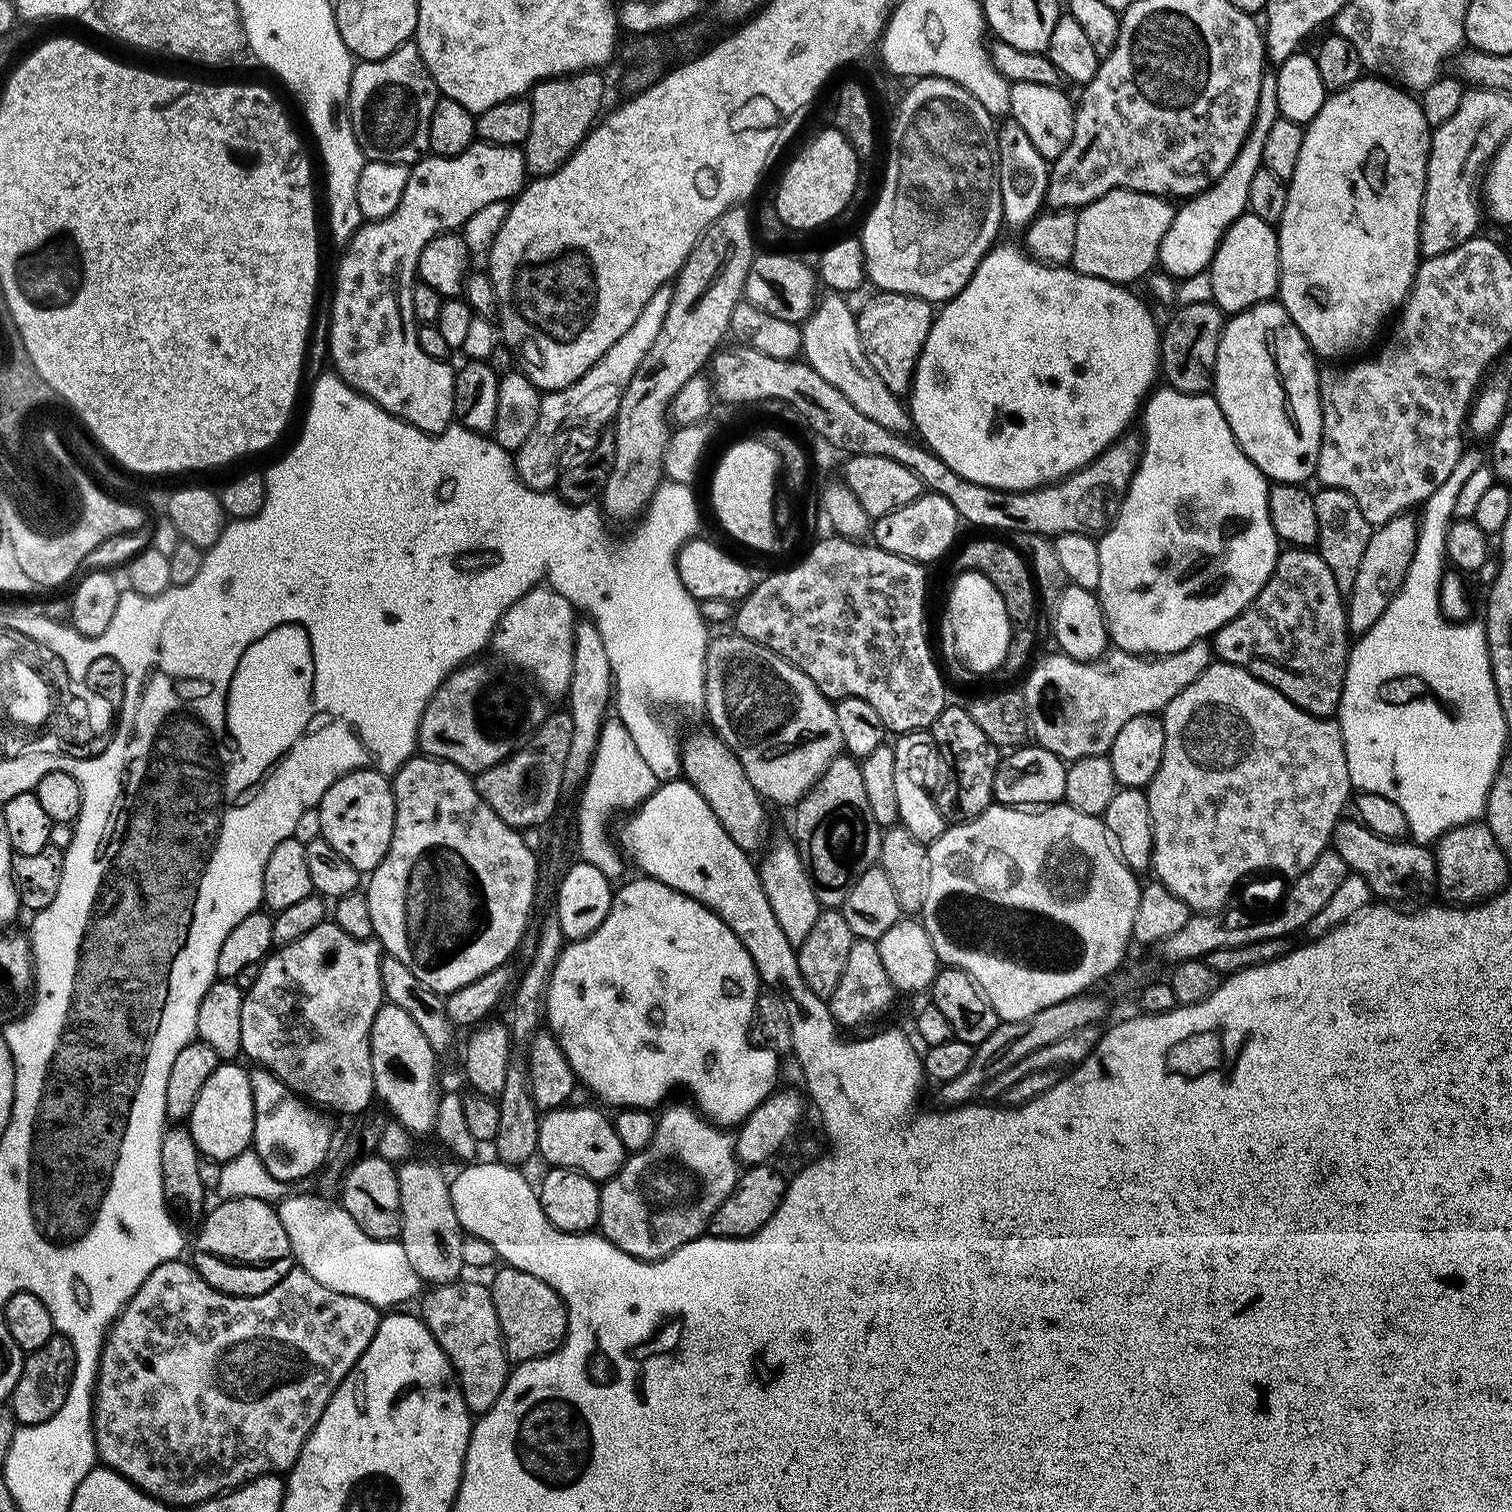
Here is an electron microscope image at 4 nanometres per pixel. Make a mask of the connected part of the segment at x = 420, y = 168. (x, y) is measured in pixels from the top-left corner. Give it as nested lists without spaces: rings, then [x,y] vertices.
[[[474,142],[466,150],[462,150],[462,154],[457,156],[433,156],[425,155],[424,159],[416,161],[411,165],[409,171],[409,180],[406,182],[405,192],[402,194],[401,201],[398,206],[388,217],[382,217],[380,220],[368,220],[361,223],[360,227],[353,232],[345,246],[344,253],[340,256],[340,265],[336,268],[336,289],[332,292],[332,317],[328,320],[328,352],[332,355],[331,367],[337,376],[342,377],[351,388],[356,392],[361,392],[368,400],[372,400],[379,408],[386,410],[390,415],[397,416],[399,420],[405,420],[406,423],[412,424],[420,432],[429,434],[439,434],[445,432],[454,420],[454,382],[456,381],[456,372],[451,368],[451,363],[443,360],[435,360],[430,358],[430,354],[426,354],[422,350],[422,346],[418,346],[418,334],[416,329],[418,321],[415,318],[414,306],[411,305],[412,287],[417,283],[418,258],[422,254],[422,250],[432,241],[435,236],[445,235],[449,230],[463,229],[464,223],[470,218],[470,214],[474,214],[478,210],[482,210],[482,206],[490,206],[490,202],[513,201],[526,187],[526,179],[529,175],[528,167],[524,164],[524,149],[517,146],[507,148],[506,146],[494,146],[483,142]]]

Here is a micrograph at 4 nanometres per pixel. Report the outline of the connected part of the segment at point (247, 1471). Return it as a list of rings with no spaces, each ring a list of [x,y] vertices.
[[[177,1258],[158,1266],[138,1286],[135,1294],[128,1299],[128,1304],[120,1315],[112,1321],[104,1338],[104,1349],[100,1355],[100,1369],[96,1371],[96,1391],[92,1405],[92,1433],[96,1435],[96,1454],[99,1463],[105,1468],[113,1468],[122,1474],[136,1488],[141,1488],[148,1496],[172,1505],[173,1509],[191,1509],[193,1504],[201,1504],[223,1496],[234,1488],[241,1488],[259,1476],[287,1473],[298,1458],[306,1438],[314,1430],[316,1423],[322,1418],[322,1410],[330,1402],[334,1390],[350,1374],[350,1370],[362,1358],[366,1346],[374,1338],[382,1319],[381,1309],[366,1302],[362,1298],[354,1298],[350,1294],[338,1294],[338,1290],[330,1290],[318,1282],[299,1266],[293,1266],[266,1294],[257,1296],[227,1296],[217,1288],[211,1288],[196,1273],[191,1263]]]

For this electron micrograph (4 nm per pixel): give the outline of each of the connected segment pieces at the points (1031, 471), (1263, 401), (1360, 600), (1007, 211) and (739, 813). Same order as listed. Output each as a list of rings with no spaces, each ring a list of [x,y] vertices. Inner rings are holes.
[[[1001,243],[994,246],[980,260],[970,282],[953,300],[947,301],[935,313],[932,329],[926,338],[926,346],[916,363],[916,373],[912,376],[910,415],[915,435],[950,470],[978,482],[982,486],[1001,488],[1007,492],[1028,492],[1031,488],[1042,488],[1063,480],[1072,472],[1091,464],[1097,456],[1108,449],[1115,440],[1129,431],[1132,419],[1137,419],[1146,397],[1153,391],[1160,372],[1161,329],[1156,328],[1152,312],[1132,293],[1131,287],[1106,282],[1102,278],[1084,276],[1071,266],[1053,266],[1033,260],[1023,247]]]
[[[1265,302],[1262,304],[1256,304],[1252,308],[1248,308],[1245,312],[1238,312],[1227,317],[1224,333],[1222,334],[1222,338],[1218,342],[1218,358],[1216,359],[1216,379],[1214,381],[1214,395],[1216,397],[1216,401],[1218,402],[1218,406],[1222,410],[1222,414],[1226,418],[1226,422],[1230,426],[1230,430],[1234,434],[1234,438],[1238,442],[1238,446],[1241,450],[1246,454],[1246,458],[1250,458],[1250,462],[1254,462],[1254,466],[1258,466],[1258,470],[1263,474],[1263,476],[1268,477],[1269,481],[1278,483],[1278,484],[1298,484],[1303,485],[1304,480],[1312,480],[1316,475],[1316,467],[1318,466],[1318,450],[1320,449],[1320,443],[1322,442],[1322,410],[1320,409],[1320,372],[1318,371],[1318,367],[1316,368],[1316,363],[1318,363],[1317,357],[1314,355],[1312,348],[1306,342],[1306,338],[1303,334],[1298,330],[1298,326],[1294,326],[1294,322],[1290,318],[1290,314],[1286,314],[1286,310],[1282,307],[1279,302]]]
[[[1412,514],[1390,518],[1390,522],[1373,531],[1370,546],[1366,546],[1366,554],[1362,554],[1362,563],[1358,565],[1358,578],[1354,578],[1352,591],[1346,596],[1348,631],[1353,637],[1359,638],[1370,631],[1374,622],[1386,614],[1386,606],[1394,602],[1414,558],[1417,531],[1418,520]]]
[[[1011,118],[1005,119],[997,127],[996,154],[1004,207],[1004,224],[1027,226],[1036,219],[1042,208],[1040,203],[1043,205],[1048,195],[1049,161],[1044,160],[1042,154],[1038,154],[1038,150],[1034,150],[1034,142],[1030,142],[1026,130],[1022,130],[1022,126],[1018,126],[1018,122]]]
[[[711,730],[690,737],[687,743],[683,743],[680,767],[683,779],[692,784],[702,798],[706,798],[706,806],[714,810],[714,818],[718,818],[722,830],[734,838],[743,852],[759,853],[765,847],[764,839],[768,836],[768,814],[764,810],[766,804],[754,786],[750,786],[750,778],[746,778],[742,762],[738,762],[724,741]]]

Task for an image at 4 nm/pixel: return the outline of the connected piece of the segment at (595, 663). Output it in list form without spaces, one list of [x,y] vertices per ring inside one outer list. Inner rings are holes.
[[[584,618],[577,623],[574,634],[574,666],[570,674],[570,686],[566,693],[566,710],[574,722],[574,734],[570,736],[570,751],[566,754],[564,767],[565,785],[579,785],[585,781],[591,769],[599,740],[599,732],[610,712],[614,700],[614,677],[606,649],[602,647],[602,636],[593,626],[591,619]]]

